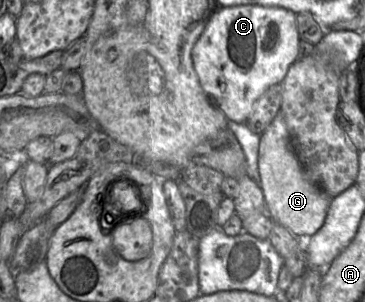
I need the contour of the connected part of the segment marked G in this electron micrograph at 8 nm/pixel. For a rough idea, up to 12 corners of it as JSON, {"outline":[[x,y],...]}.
{"outline":[[280,111],[261,135],[266,212],[301,240],[332,198],[305,175]]}

